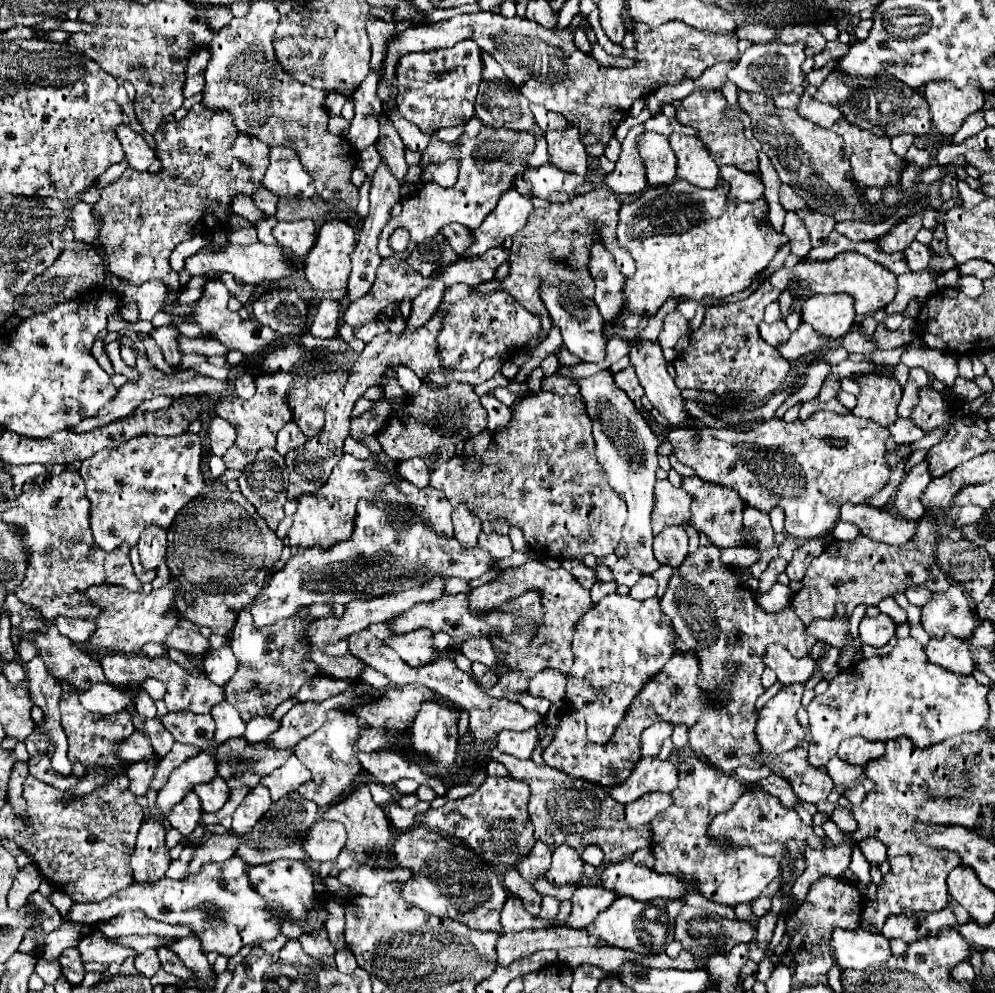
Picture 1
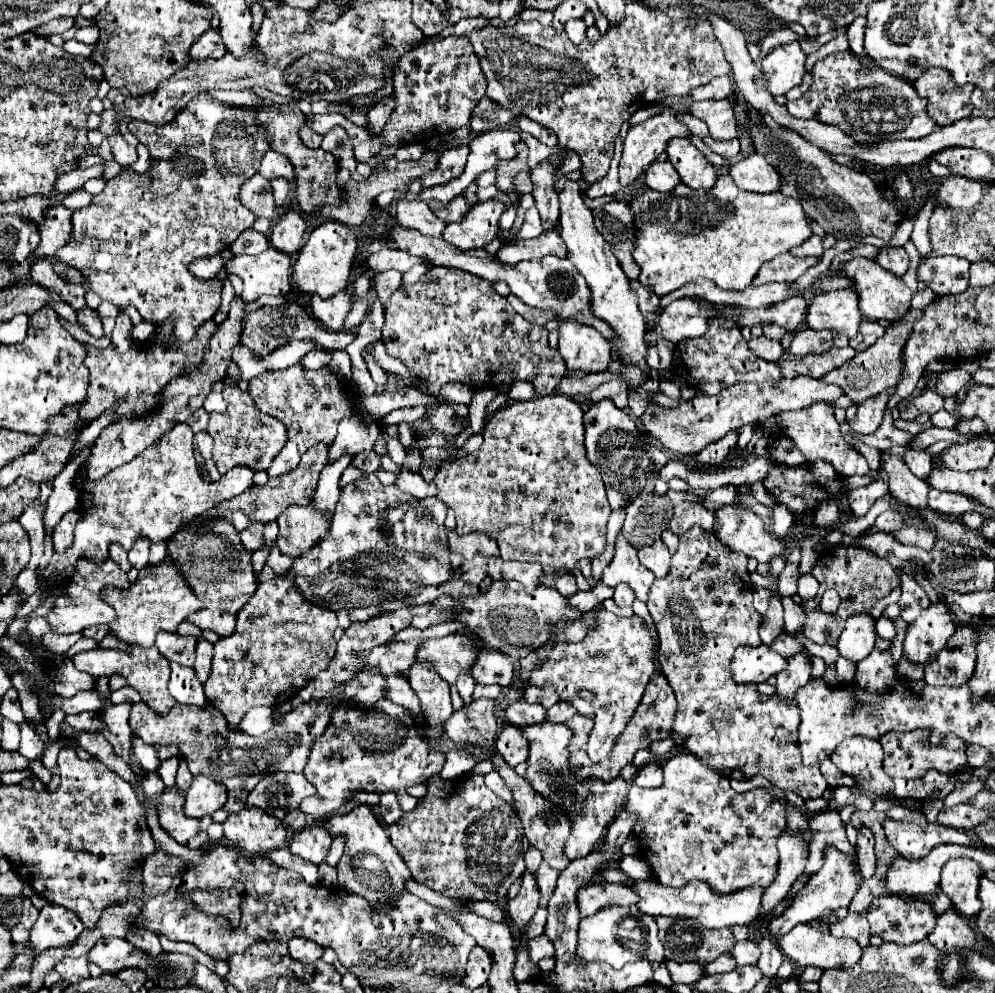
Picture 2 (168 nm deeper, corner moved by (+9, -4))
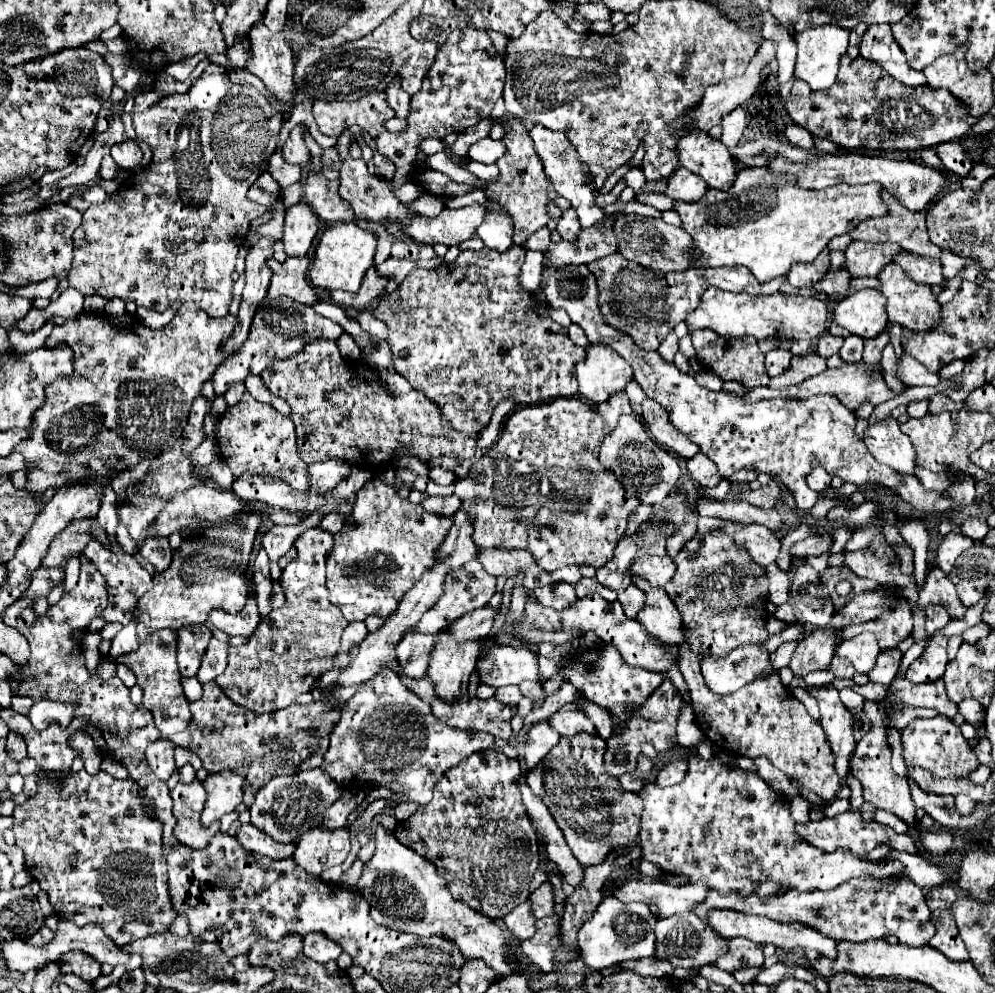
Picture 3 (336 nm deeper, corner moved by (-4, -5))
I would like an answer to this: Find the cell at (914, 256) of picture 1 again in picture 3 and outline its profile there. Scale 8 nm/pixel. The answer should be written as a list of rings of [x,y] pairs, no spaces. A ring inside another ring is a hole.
[[[853,242],[845,252],[845,270],[853,278],[859,276],[877,276],[881,272],[881,266],[889,264],[893,254],[897,254],[901,248],[893,242]]]

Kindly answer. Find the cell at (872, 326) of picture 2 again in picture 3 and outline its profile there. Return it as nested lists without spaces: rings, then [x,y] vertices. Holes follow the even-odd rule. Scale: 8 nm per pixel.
[[[883,332],[879,334],[877,338],[873,340],[865,340],[865,350],[863,350],[863,362],[869,362],[869,364],[879,364],[881,360],[881,352],[883,348],[889,344],[889,334]]]

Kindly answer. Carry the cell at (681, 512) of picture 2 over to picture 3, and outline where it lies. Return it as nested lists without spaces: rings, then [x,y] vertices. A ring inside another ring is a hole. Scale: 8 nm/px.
[[[699,518],[699,530],[701,532],[725,530],[725,534],[735,538],[735,542],[745,544],[751,558],[763,568],[775,562],[781,550],[781,540],[769,528],[759,524],[741,524],[719,518]]]

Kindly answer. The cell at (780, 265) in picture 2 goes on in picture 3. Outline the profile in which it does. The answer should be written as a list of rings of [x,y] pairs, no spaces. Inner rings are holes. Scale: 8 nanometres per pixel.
[[[619,252],[613,256],[599,258],[597,262],[587,264],[589,272],[597,278],[599,288],[599,304],[601,304],[601,316],[609,326],[615,330],[621,330],[623,334],[629,334],[637,346],[643,350],[657,350],[659,344],[665,340],[665,336],[685,320],[695,308],[705,292],[705,288],[715,286],[721,290],[731,292],[747,292],[747,294],[775,294],[779,292],[779,286],[787,280],[775,278],[771,282],[757,282],[753,274],[749,274],[749,268],[745,266],[721,266],[713,270],[685,270],[685,272],[655,272],[645,270],[645,266],[625,260]]]

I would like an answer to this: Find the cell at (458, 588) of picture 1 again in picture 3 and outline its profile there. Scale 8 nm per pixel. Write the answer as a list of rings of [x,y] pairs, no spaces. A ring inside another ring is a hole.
[[[351,622],[345,632],[343,632],[343,640],[341,640],[341,654],[337,656],[337,662],[333,662],[333,668],[345,668],[351,662],[351,646],[359,644],[363,638],[367,636],[367,628],[365,622]]]

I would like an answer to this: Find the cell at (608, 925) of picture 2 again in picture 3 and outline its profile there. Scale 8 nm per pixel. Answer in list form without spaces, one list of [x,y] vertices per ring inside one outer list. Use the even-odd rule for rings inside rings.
[[[605,896],[601,900],[601,906],[593,912],[593,918],[581,926],[577,932],[581,958],[587,968],[601,970],[607,966],[613,966],[623,960],[633,958],[649,958],[655,952],[655,918],[649,914],[649,908],[641,902],[617,902],[613,896]]]

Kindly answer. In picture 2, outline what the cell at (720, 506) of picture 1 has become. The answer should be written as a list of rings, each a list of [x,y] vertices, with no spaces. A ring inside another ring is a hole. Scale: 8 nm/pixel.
[[[724,505],[714,511],[714,537],[732,551],[744,551],[758,563],[768,563],[774,555],[782,555],[786,545],[764,531],[764,521],[744,505]]]

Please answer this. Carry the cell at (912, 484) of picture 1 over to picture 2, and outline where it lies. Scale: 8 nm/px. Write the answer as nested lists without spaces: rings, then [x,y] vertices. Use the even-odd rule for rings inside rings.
[[[906,451],[904,463],[920,479],[926,479],[930,475],[930,471],[932,471],[932,457],[926,451]]]

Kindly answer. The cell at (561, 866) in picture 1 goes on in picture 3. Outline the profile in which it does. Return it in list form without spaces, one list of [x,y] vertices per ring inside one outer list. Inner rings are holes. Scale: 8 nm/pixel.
[[[549,882],[541,884],[535,892],[531,892],[529,894],[529,902],[531,902],[531,914],[535,918],[551,916],[553,914],[553,894],[551,894]]]

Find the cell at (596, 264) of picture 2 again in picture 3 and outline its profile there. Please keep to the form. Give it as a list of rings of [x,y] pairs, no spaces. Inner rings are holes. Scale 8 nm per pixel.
[[[535,124],[535,126],[531,128],[531,138],[533,138],[533,144],[535,144],[537,156],[539,156],[541,162],[543,162],[543,170],[545,170],[547,178],[553,182],[555,192],[571,202],[571,206],[575,208],[575,212],[577,212],[577,216],[579,216],[581,228],[589,228],[589,226],[595,226],[597,222],[605,220],[603,210],[595,206],[597,190],[593,188],[593,182],[591,182],[591,178],[589,178],[589,168],[581,162],[581,158],[579,158],[579,154],[575,152],[575,148],[567,142],[565,134],[557,132],[557,130],[549,130],[549,128],[541,126],[541,124]]]

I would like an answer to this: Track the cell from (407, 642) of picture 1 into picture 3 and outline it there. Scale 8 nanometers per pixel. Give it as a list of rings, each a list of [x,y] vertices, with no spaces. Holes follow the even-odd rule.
[[[495,644],[487,658],[479,658],[477,672],[483,684],[507,686],[523,680],[539,682],[537,656],[529,650],[515,650],[511,646]]]

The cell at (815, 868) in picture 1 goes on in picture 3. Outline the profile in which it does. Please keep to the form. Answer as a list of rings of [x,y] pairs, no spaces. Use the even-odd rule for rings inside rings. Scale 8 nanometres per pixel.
[[[937,714],[931,720],[915,718],[901,732],[901,740],[903,740],[903,748],[905,748],[905,762],[909,766],[925,768],[925,770],[933,772],[935,776],[941,776],[941,778],[947,778],[947,776],[965,778],[969,772],[973,772],[979,766],[979,760],[975,758],[971,746],[963,738],[959,726],[955,726],[951,722],[951,718],[941,716],[941,714]]]

